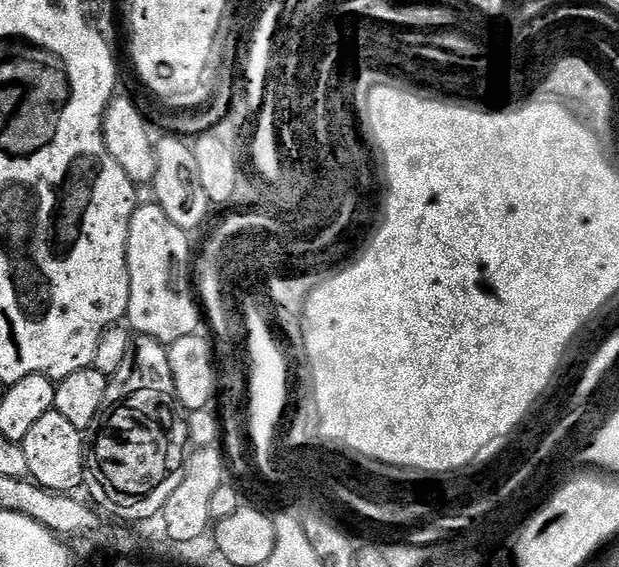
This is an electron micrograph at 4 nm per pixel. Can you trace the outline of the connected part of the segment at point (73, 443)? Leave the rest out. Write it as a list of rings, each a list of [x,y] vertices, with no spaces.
[[[55,409],[42,413],[39,421],[30,428],[30,433],[26,433],[22,446],[26,453],[29,476],[39,487],[61,493],[76,493],[84,487],[86,435],[72,422],[66,421],[62,413]]]

